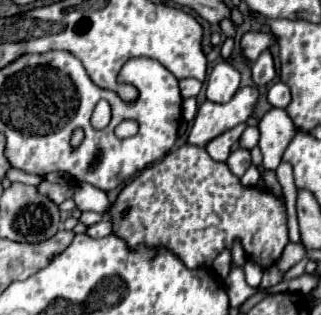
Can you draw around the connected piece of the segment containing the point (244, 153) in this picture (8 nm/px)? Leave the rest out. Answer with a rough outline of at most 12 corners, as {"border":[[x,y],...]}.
{"border":[[234,149],[226,165],[242,177],[252,165],[248,149]]}

